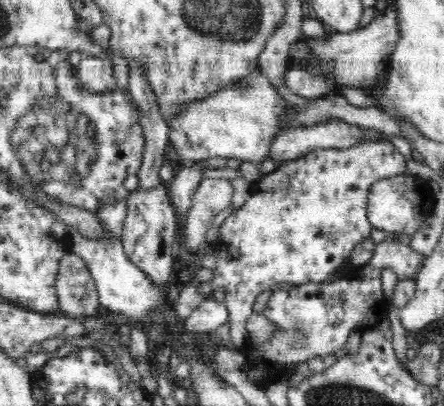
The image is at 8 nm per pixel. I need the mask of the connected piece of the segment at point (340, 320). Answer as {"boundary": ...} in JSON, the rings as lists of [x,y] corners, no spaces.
{"boundary":[[[386,239],[375,244],[373,257],[356,272],[354,278],[328,280],[324,283],[307,282],[292,285],[288,290],[276,290],[270,296],[263,314],[276,327],[278,332],[262,347],[248,342],[240,350],[246,357],[245,370],[264,369],[268,373],[260,387],[276,376],[289,376],[288,370],[294,364],[302,364],[316,357],[322,360],[335,354],[346,345],[351,330],[360,333],[376,329],[381,320],[387,318],[386,306],[389,301],[383,294],[381,274],[385,267],[393,267],[399,277],[414,278],[423,264],[424,256],[414,251],[410,245]]]}

